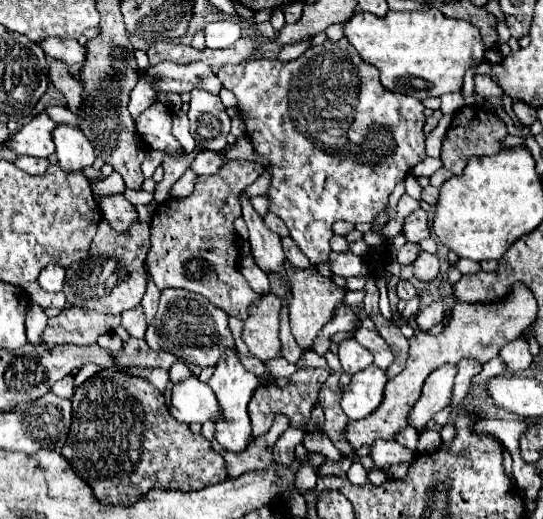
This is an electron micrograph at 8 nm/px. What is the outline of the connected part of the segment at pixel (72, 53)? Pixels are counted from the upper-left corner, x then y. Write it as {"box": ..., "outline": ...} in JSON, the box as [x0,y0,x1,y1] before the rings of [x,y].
{"box":[36,38,86,66],"outline":[[[44,38],[42,42],[36,42],[46,56],[54,60],[62,60],[70,66],[82,64],[86,58],[86,48],[80,46],[76,40],[62,40],[62,38]]]}

